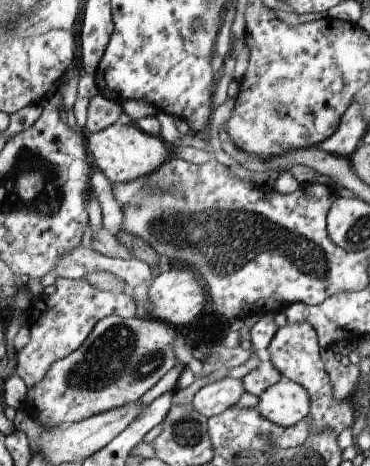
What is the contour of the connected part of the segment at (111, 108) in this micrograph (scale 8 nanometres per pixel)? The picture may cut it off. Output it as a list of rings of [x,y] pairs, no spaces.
[[[98,94],[94,96],[87,109],[87,122],[84,127],[88,135],[106,129],[108,126],[118,122],[123,107],[115,101]]]

